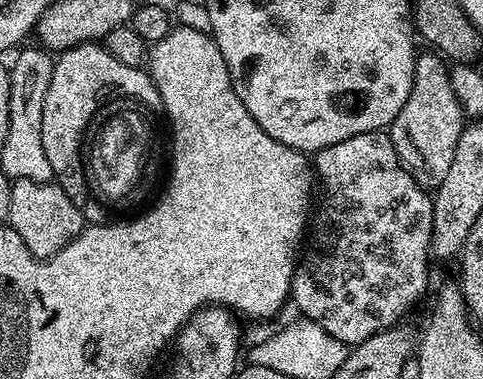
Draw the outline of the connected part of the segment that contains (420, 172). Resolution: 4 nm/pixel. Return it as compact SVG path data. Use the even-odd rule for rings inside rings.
M417 53L414 80L406 104L392 121L392 143L400 157L400 165L412 174L419 186L435 188L446 180L450 164L454 160L454 148L458 148L458 136L462 136L466 115L454 92L450 66L439 53Z

